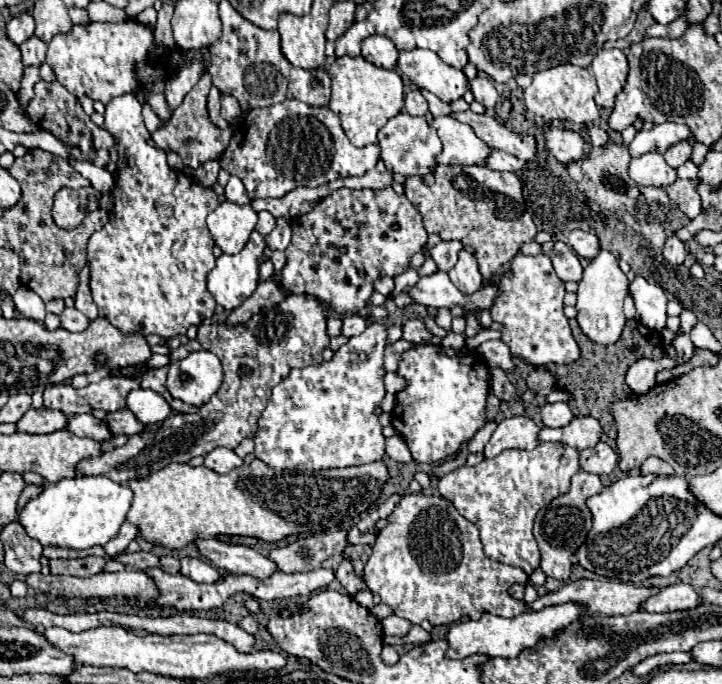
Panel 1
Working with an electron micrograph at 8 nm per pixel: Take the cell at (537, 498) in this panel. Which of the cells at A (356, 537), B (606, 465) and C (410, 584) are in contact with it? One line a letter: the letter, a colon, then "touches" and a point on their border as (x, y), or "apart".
A: apart
B: touches (578, 461)
C: touches (480, 538)

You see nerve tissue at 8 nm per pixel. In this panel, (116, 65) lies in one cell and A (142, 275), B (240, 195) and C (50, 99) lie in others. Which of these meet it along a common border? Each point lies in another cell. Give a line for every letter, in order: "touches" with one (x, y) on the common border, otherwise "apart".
A: touches (119, 95)
B: apart
C: touches (67, 89)

